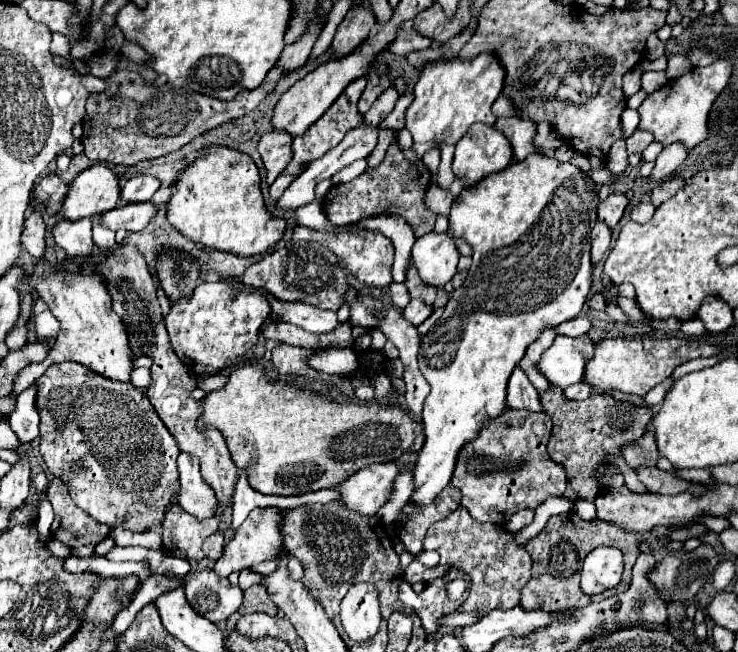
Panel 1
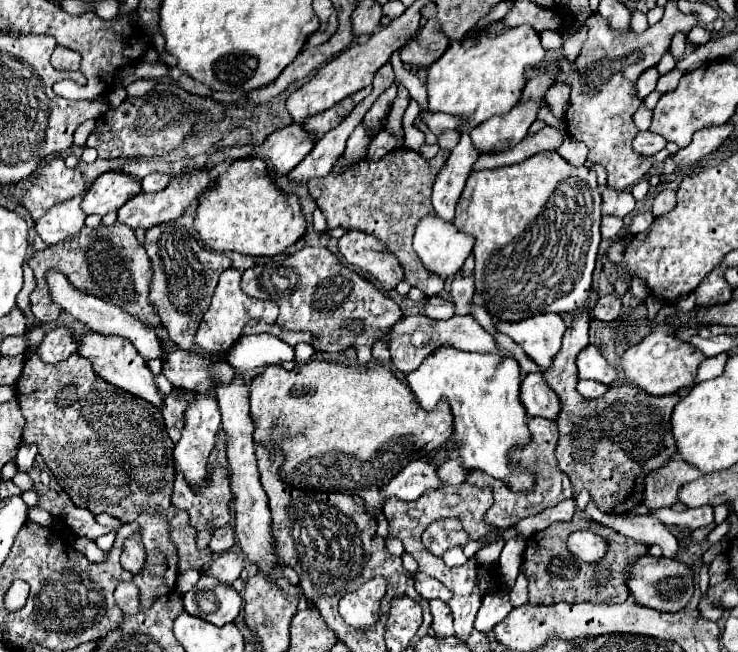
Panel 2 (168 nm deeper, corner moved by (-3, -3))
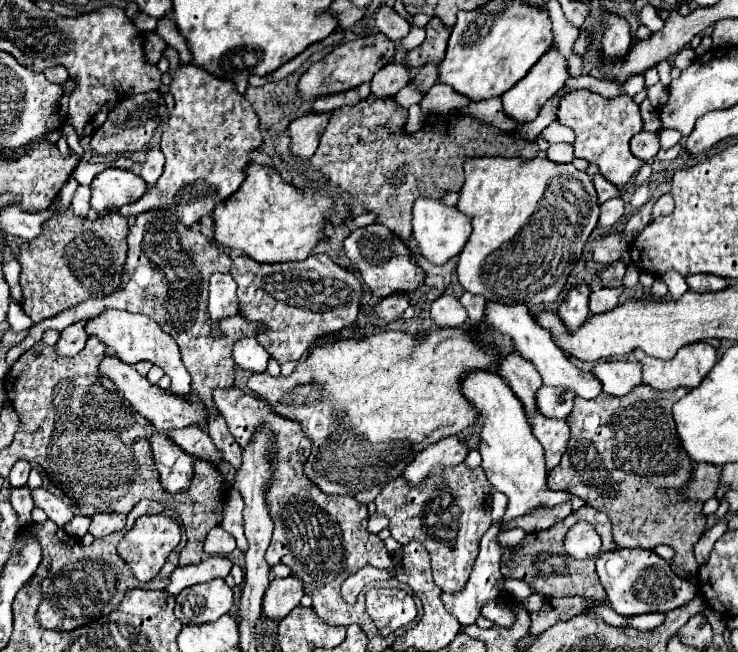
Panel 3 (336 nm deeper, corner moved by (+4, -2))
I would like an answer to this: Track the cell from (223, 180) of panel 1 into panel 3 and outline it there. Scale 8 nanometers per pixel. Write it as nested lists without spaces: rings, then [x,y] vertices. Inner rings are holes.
[[[250,163],[246,167],[246,179],[240,189],[214,211],[214,239],[220,245],[238,249],[258,263],[282,263],[282,261],[302,261],[324,237],[324,225],[332,215],[332,197],[318,189],[302,189],[284,181],[284,177],[274,167],[262,167]]]

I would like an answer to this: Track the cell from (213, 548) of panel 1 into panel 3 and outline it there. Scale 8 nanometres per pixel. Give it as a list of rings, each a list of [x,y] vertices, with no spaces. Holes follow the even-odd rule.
[[[220,525],[218,527],[214,527],[210,533],[208,533],[208,537],[206,537],[206,543],[204,543],[204,553],[208,553],[208,555],[228,555],[228,553],[232,553],[236,549],[236,541],[234,541],[234,537],[230,535],[230,533],[226,533],[224,529],[220,529]]]

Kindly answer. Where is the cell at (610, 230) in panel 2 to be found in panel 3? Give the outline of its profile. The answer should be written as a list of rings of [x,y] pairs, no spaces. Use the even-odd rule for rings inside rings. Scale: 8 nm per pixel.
[[[620,197],[610,199],[610,201],[600,205],[600,219],[598,219],[598,223],[602,227],[612,227],[622,217],[622,213],[624,213],[624,201]]]

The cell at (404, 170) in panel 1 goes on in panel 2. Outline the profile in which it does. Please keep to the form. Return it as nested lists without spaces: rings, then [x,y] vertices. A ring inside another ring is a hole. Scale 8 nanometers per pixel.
[[[395,148],[377,162],[363,160],[343,170],[341,174],[329,174],[325,178],[311,180],[307,188],[323,210],[327,218],[327,228],[341,226],[347,230],[361,230],[379,238],[403,266],[405,282],[419,288],[427,296],[437,296],[443,290],[443,278],[429,274],[423,268],[419,256],[411,248],[411,238],[419,218],[435,212],[431,204],[431,186],[437,172],[447,160],[447,152],[439,152],[433,160],[421,162],[417,162],[413,154],[419,158],[419,154],[413,150]]]

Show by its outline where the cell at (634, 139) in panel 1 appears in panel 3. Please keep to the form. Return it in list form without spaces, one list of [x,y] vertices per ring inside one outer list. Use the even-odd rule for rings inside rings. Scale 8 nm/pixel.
[[[640,131],[638,135],[632,137],[630,141],[630,149],[632,155],[644,161],[650,161],[656,157],[656,153],[660,151],[660,141],[658,141],[658,133],[648,133],[648,131]]]

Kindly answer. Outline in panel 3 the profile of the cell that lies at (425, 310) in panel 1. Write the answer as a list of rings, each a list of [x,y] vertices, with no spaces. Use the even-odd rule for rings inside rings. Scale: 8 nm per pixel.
[[[446,293],[432,303],[430,315],[432,315],[432,321],[440,327],[460,327],[468,319],[468,313],[460,305],[458,297],[452,297]]]

